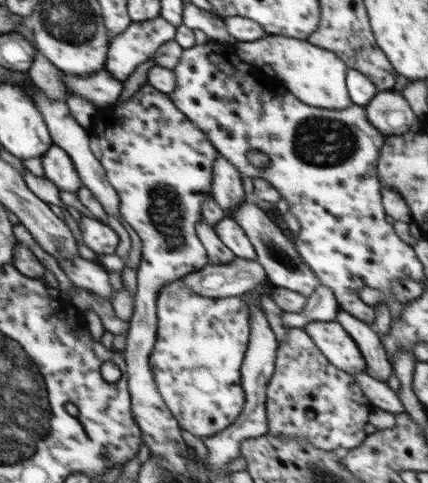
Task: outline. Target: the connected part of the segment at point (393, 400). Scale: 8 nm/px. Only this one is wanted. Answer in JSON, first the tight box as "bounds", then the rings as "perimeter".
{"bounds":[350,372,405,415],"perimeter":[[[366,372],[350,374],[370,399],[373,407],[380,408],[393,415],[405,412],[405,408],[395,390],[392,390],[387,383],[372,378]]]}

